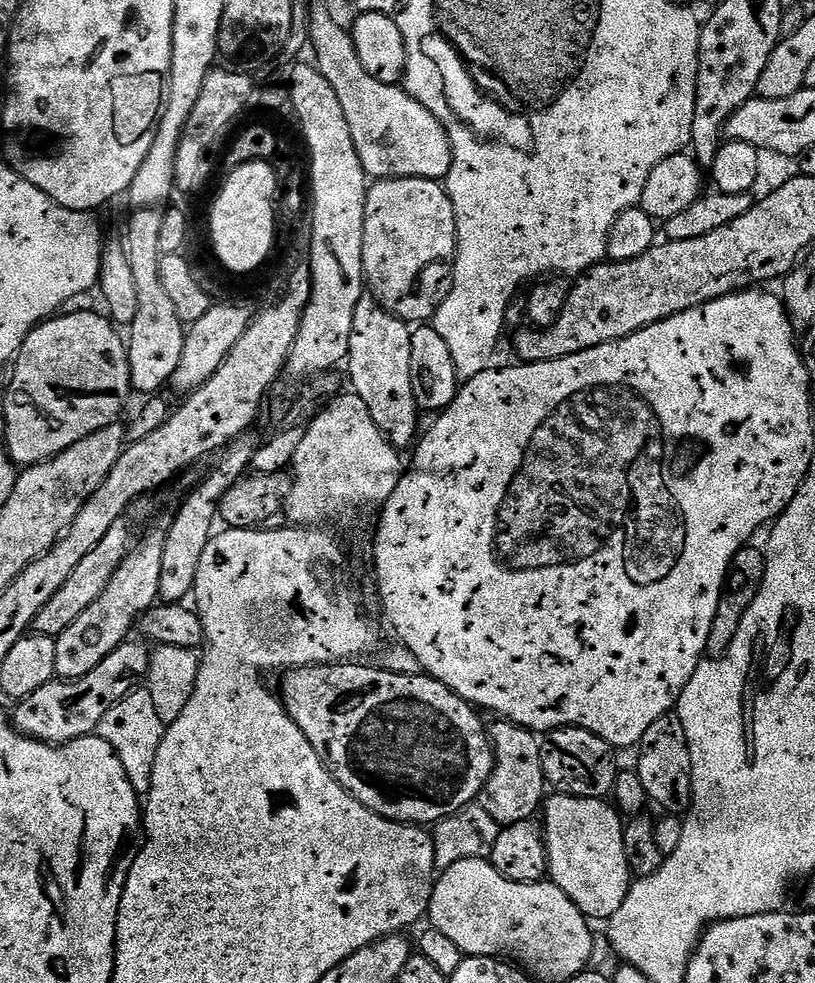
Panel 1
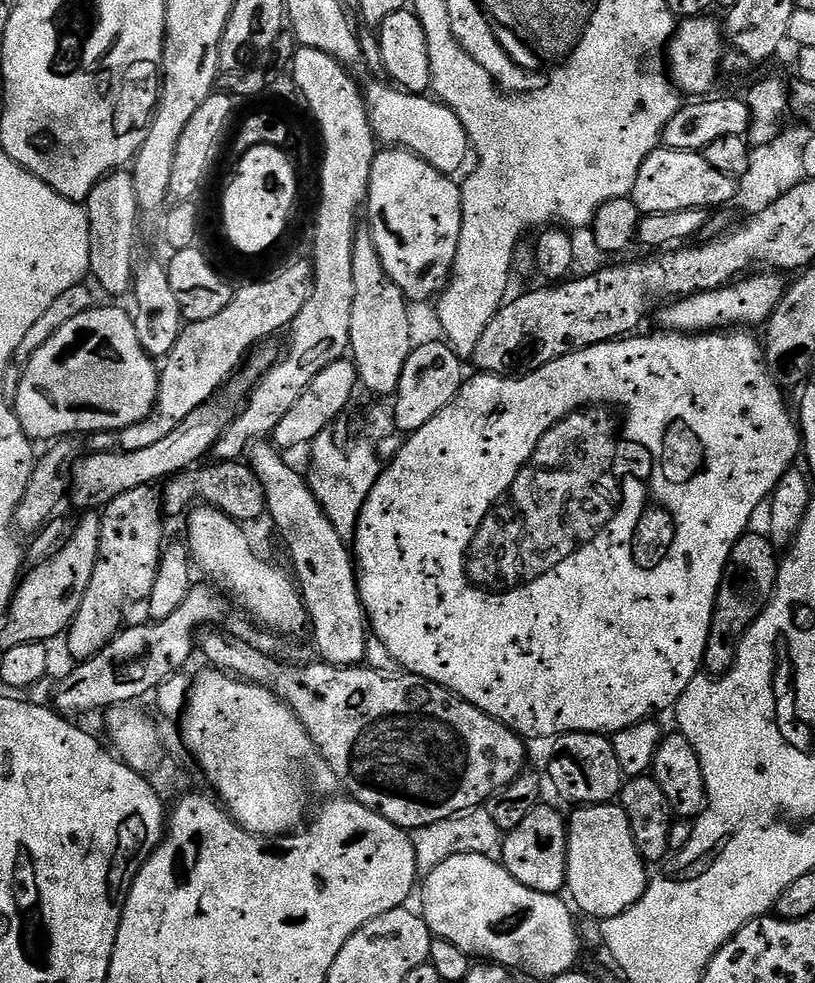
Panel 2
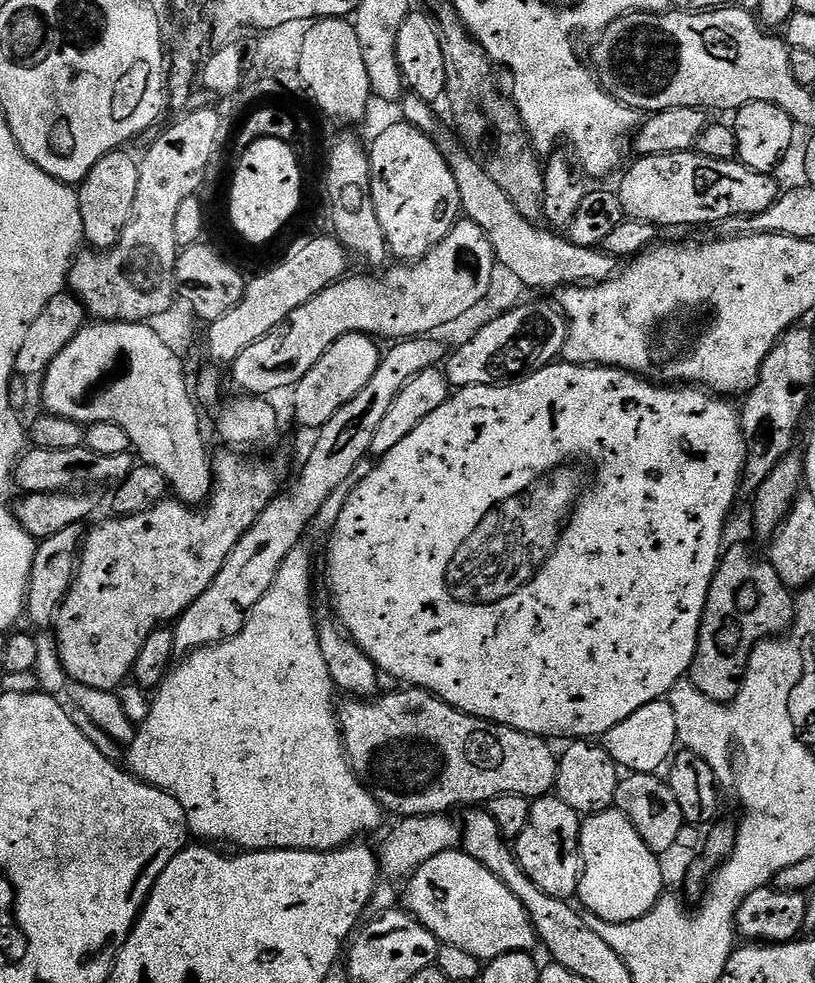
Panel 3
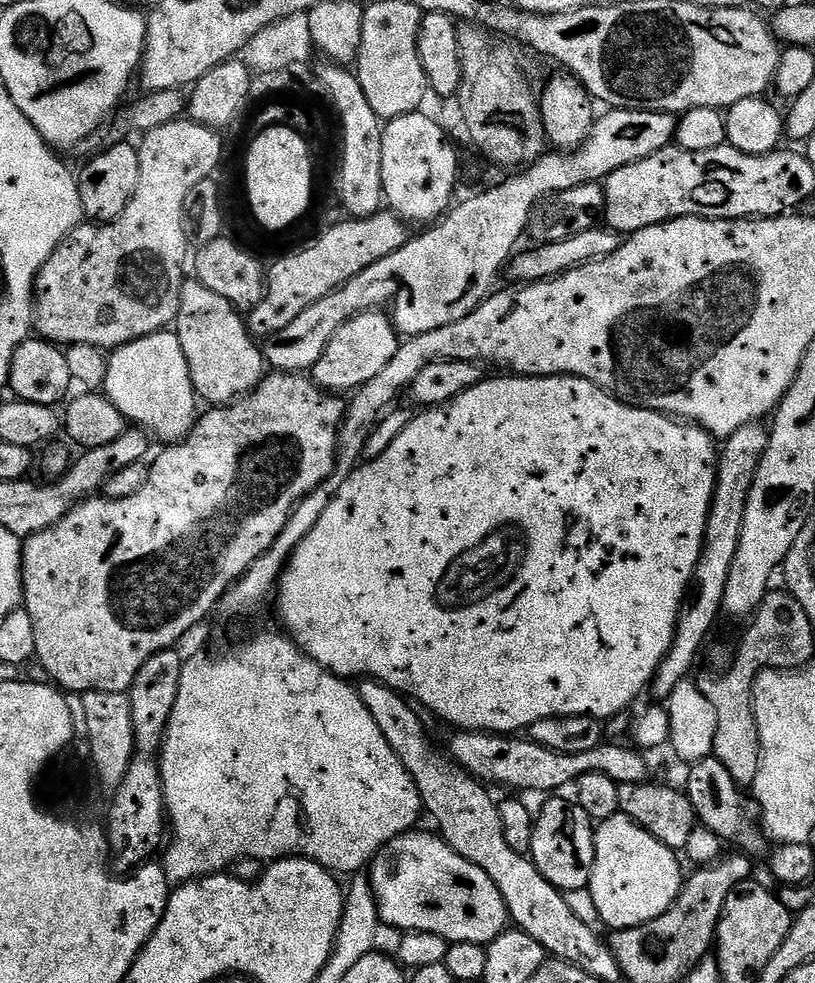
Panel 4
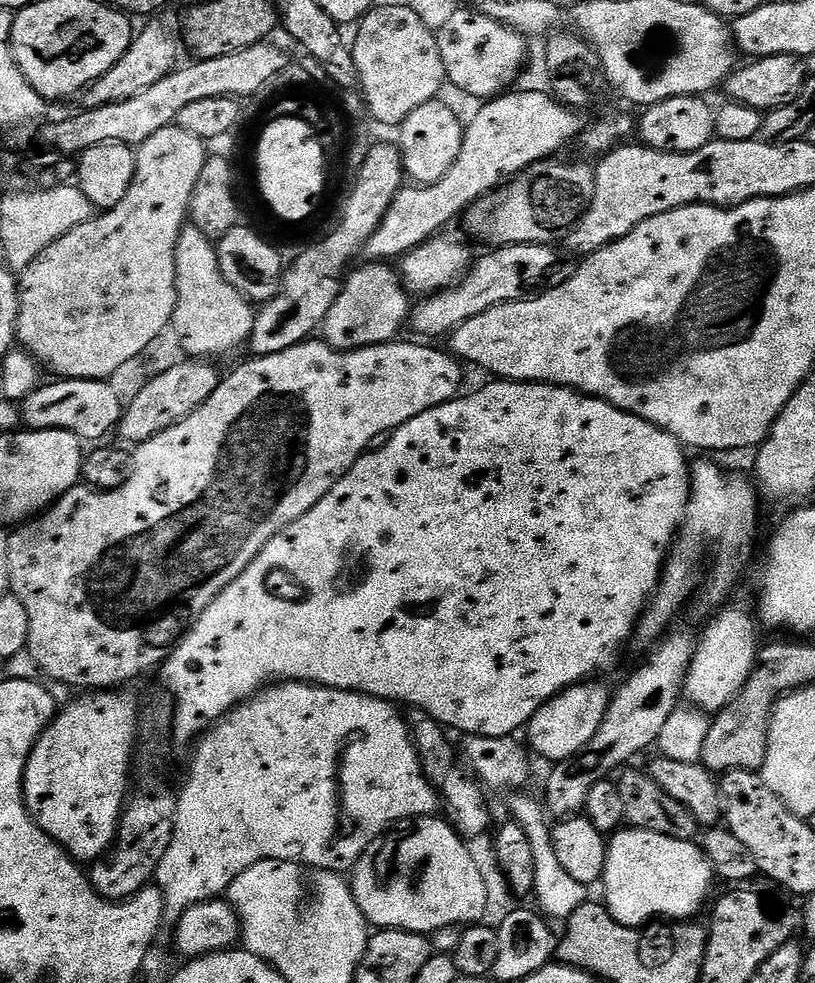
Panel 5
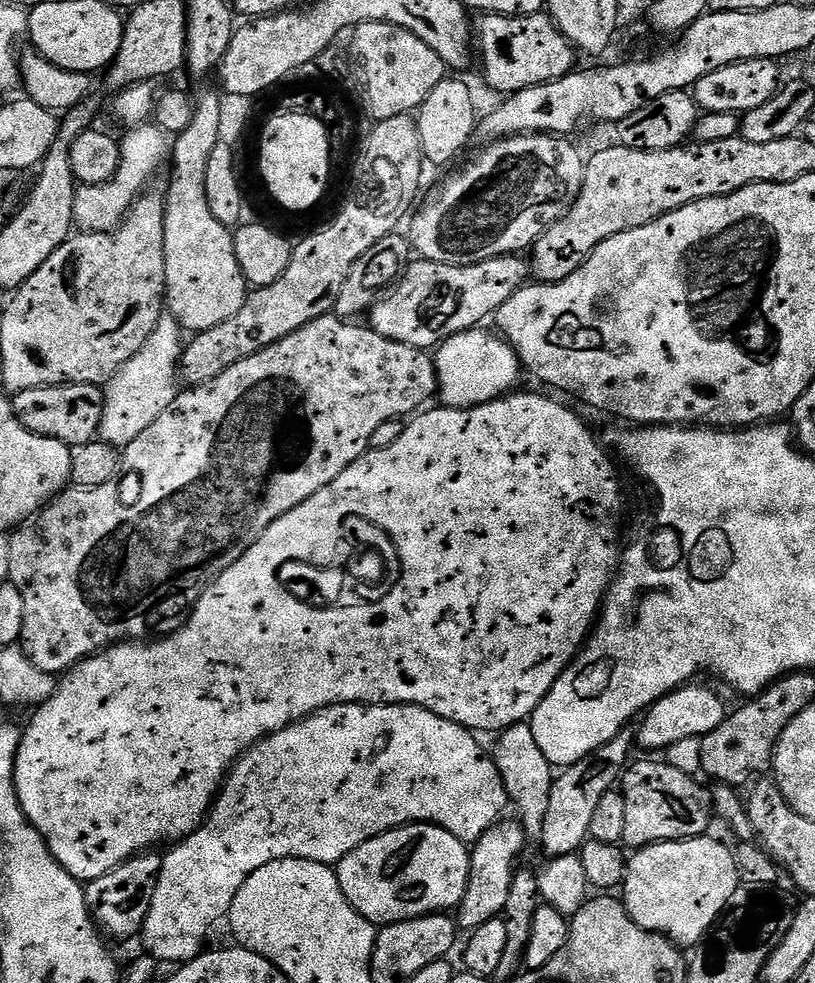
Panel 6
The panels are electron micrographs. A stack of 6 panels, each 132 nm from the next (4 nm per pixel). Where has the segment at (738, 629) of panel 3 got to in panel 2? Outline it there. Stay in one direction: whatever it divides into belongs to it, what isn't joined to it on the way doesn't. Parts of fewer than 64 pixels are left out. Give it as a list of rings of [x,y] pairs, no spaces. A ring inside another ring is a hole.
[[[755,530],[749,531],[741,536],[739,542],[734,546],[734,550],[728,559],[728,567],[724,570],[724,577],[720,583],[720,589],[716,595],[716,605],[712,611],[712,621],[710,622],[710,634],[706,642],[704,651],[703,671],[708,674],[723,674],[729,672],[732,664],[736,660],[736,651],[740,645],[740,640],[744,636],[744,631],[748,629],[762,614],[762,610],[768,604],[772,596],[772,591],[776,585],[776,570],[778,567],[778,552],[773,547],[769,537],[761,534],[759,536]]]

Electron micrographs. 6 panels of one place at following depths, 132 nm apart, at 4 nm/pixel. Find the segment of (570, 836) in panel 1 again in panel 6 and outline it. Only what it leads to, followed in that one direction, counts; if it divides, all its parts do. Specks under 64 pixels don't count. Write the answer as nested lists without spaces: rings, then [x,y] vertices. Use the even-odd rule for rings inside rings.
[[[705,834],[690,840],[668,840],[665,844],[652,844],[649,848],[633,851],[628,860],[628,869],[624,871],[622,903],[632,915],[633,922],[647,932],[659,932],[661,936],[667,936],[673,944],[684,950],[699,945],[705,939],[703,936],[707,934],[708,927],[720,916],[720,908],[727,909],[733,903],[732,895],[736,887],[740,888],[742,884],[733,849],[710,837]]]

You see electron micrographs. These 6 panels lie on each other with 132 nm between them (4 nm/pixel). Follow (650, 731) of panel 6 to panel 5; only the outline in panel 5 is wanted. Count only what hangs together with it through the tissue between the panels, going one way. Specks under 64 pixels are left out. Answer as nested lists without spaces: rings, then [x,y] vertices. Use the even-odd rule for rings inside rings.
[[[740,604],[724,608],[704,628],[704,637],[699,637],[692,661],[688,667],[688,677],[684,683],[683,699],[691,707],[705,714],[721,712],[746,686],[750,674],[756,669],[758,643],[756,644],[758,620]]]

